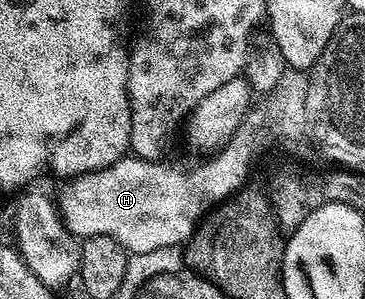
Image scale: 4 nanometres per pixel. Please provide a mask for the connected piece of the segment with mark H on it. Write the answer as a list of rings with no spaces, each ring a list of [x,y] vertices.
[[[248,118],[242,134],[234,134],[234,150],[213,151],[203,162],[195,166],[182,167],[177,161],[159,160],[149,162],[143,158],[121,158],[103,170],[79,174],[69,183],[70,186],[62,194],[60,211],[67,229],[79,239],[92,236],[112,236],[130,254],[153,252],[157,249],[166,249],[169,246],[181,247],[194,235],[194,229],[199,222],[214,209],[220,202],[225,202],[232,194],[238,193],[247,185],[246,177],[252,174],[250,167],[250,154],[262,146],[262,138],[266,138],[266,122]]]

